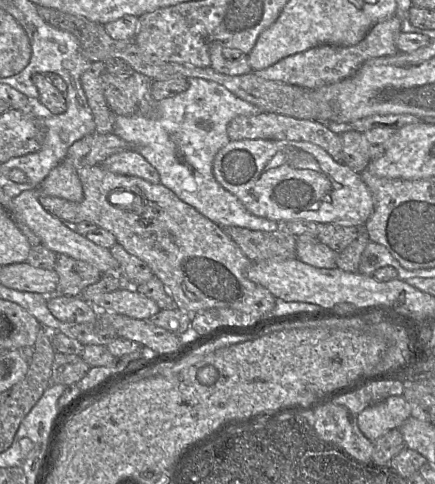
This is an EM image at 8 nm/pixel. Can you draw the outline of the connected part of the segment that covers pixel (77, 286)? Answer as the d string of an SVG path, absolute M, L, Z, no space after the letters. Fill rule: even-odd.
M58 254L54 269L59 276L56 293L66 296L80 296L86 287L96 283L103 276L103 273L95 266L65 254Z

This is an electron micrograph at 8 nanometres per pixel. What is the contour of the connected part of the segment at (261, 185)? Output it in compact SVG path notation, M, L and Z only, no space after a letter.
M245 139L230 141L226 146L218 151L213 161L213 174L215 179L227 191L235 195L253 215L266 218L275 222L305 220L320 224L361 224L365 225L374 211L374 202L372 195L364 183L361 175L354 172L343 163L335 161L320 146L305 141L287 141L287 140L267 140L267 139Z

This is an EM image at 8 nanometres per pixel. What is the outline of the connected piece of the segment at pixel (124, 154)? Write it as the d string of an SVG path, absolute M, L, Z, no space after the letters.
M133 149L115 153L99 165L115 174L136 176L153 184L160 183L158 171L141 154Z

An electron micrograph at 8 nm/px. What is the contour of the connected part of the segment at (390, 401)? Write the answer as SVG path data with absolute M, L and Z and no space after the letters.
M391 396L357 415L357 424L372 442L388 431L399 428L411 416L411 407L403 396Z

